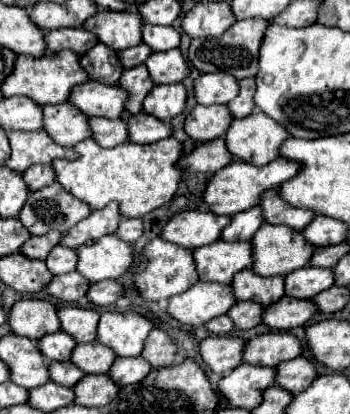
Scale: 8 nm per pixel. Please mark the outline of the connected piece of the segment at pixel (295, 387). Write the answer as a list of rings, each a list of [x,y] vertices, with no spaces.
[[[299,356],[293,360],[287,360],[283,364],[277,366],[277,380],[275,384],[291,394],[299,394],[301,390],[305,390],[311,380],[317,376],[313,362],[309,362],[307,358]]]

